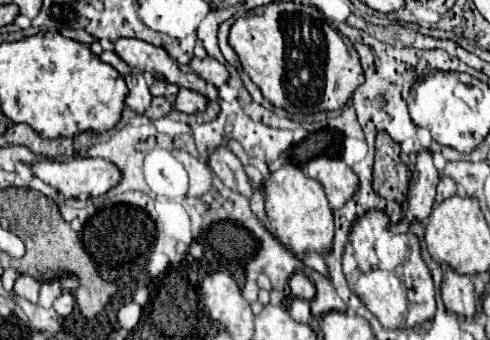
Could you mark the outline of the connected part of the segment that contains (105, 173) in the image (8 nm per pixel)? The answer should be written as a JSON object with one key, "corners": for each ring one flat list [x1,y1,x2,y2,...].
{"corners":[[41,159,39,163,31,165,31,171,39,179,55,187,59,193,63,193,65,197,73,197,73,199,87,199,87,197,103,195,121,181,121,169,105,159,73,159,73,161]]}

